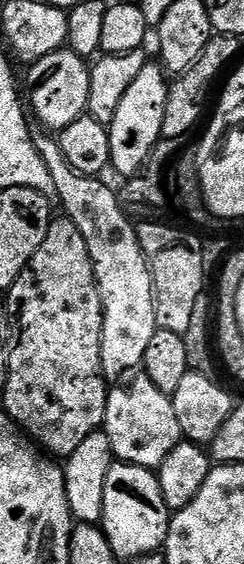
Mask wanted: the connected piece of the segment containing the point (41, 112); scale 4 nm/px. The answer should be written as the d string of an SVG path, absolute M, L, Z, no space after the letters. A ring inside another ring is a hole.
M67 48L55 50L50 56L42 56L42 60L31 63L27 70L28 79L22 82L26 102L31 117L36 117L45 131L65 130L74 120L85 117L90 98L90 66L79 54Z

